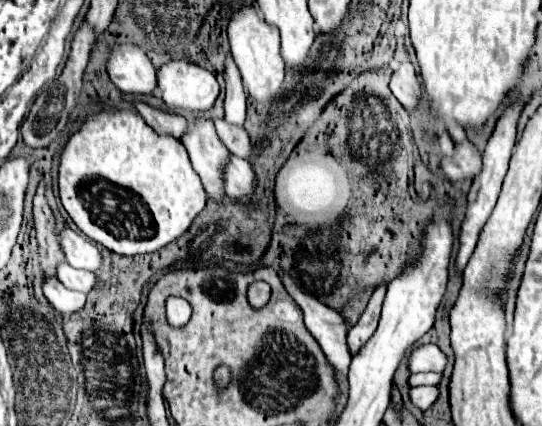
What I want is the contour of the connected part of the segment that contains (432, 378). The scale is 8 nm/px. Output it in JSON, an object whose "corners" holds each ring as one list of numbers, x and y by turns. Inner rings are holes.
{"corners":[[416,373,416,375,410,375,408,385,410,387,416,387,416,385,436,385,438,381,440,381,438,373]]}

